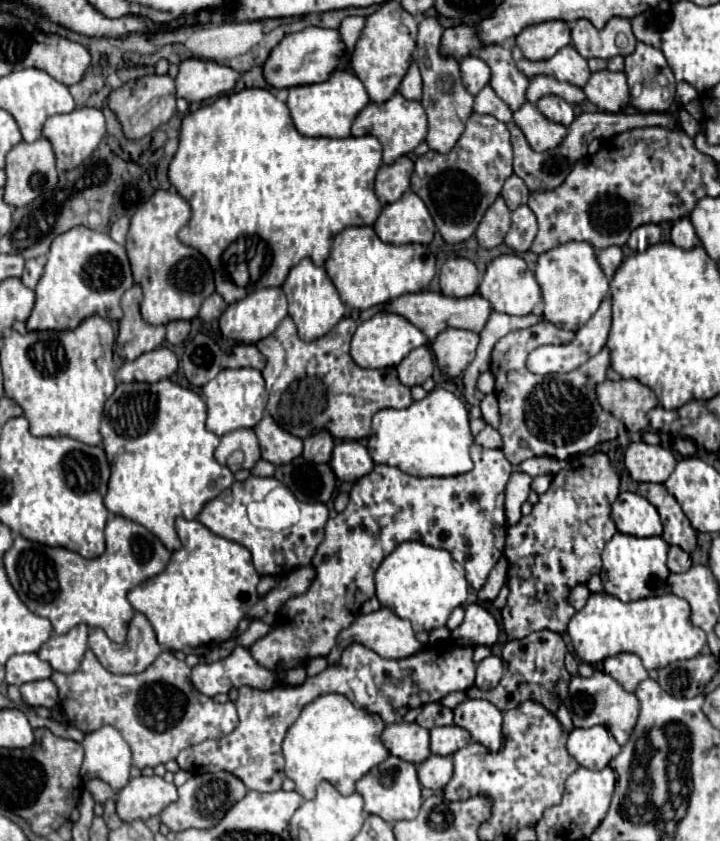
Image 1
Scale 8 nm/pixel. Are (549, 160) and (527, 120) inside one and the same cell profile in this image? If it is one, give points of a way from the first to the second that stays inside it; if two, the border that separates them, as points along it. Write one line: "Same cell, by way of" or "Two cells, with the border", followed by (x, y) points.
Two cells, with the border (511, 123), (516, 124), (516, 127), (520, 128), (532, 149), (539, 152), (549, 151), (558, 147), (564, 140), (564, 137), (566, 137), (567, 126)

